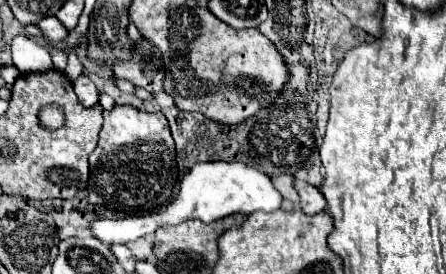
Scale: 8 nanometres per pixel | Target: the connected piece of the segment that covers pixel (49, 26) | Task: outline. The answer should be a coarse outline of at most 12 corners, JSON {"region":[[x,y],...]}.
{"region":[[56,17],[38,23],[44,39],[52,45],[68,35]]}

